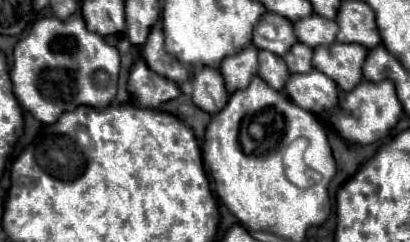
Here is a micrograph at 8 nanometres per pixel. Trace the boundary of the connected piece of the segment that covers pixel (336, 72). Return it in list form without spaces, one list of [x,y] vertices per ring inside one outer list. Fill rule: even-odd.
[[[333,43],[329,47],[317,47],[313,55],[313,67],[329,75],[343,91],[357,87],[361,77],[361,67],[367,57],[363,45],[353,43]]]

